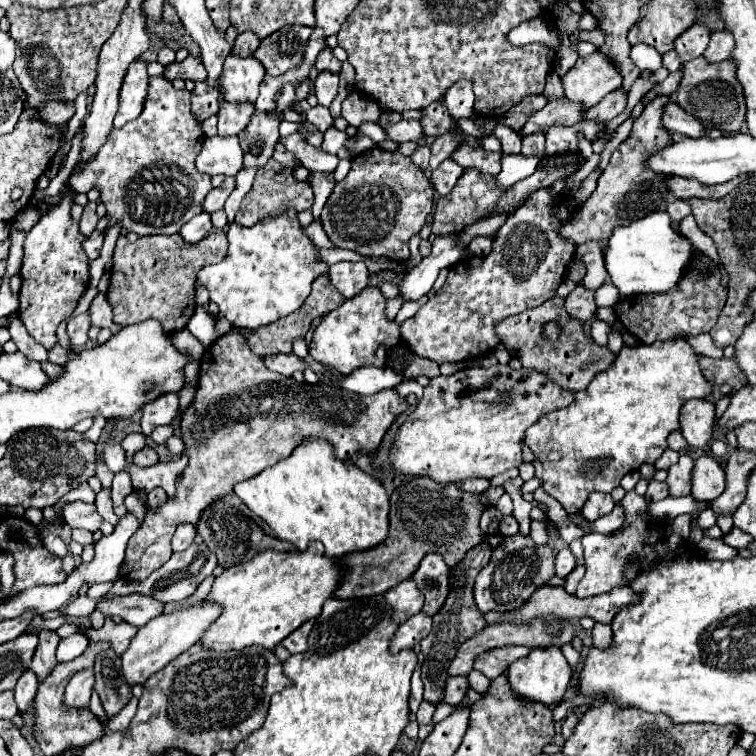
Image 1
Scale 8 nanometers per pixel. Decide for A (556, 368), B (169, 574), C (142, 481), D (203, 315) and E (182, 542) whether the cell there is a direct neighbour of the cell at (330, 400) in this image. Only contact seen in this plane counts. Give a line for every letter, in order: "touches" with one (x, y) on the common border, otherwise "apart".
A: apart
B: touches (150, 574)
C: touches (188, 460)
D: touches (214, 342)
E: touches (174, 532)

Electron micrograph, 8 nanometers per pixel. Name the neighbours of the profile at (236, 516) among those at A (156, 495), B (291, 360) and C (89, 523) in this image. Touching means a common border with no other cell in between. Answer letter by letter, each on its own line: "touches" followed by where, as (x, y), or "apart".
A: apart
B: apart
C: apart

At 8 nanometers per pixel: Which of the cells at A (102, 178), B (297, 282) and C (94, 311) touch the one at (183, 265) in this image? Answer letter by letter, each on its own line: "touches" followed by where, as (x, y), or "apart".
A: touches (159, 234)
B: touches (220, 260)
C: touches (112, 311)

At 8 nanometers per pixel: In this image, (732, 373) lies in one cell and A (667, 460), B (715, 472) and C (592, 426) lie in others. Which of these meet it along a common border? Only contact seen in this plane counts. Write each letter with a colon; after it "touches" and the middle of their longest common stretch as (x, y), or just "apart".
A: apart
B: apart
C: touches (703, 373)

